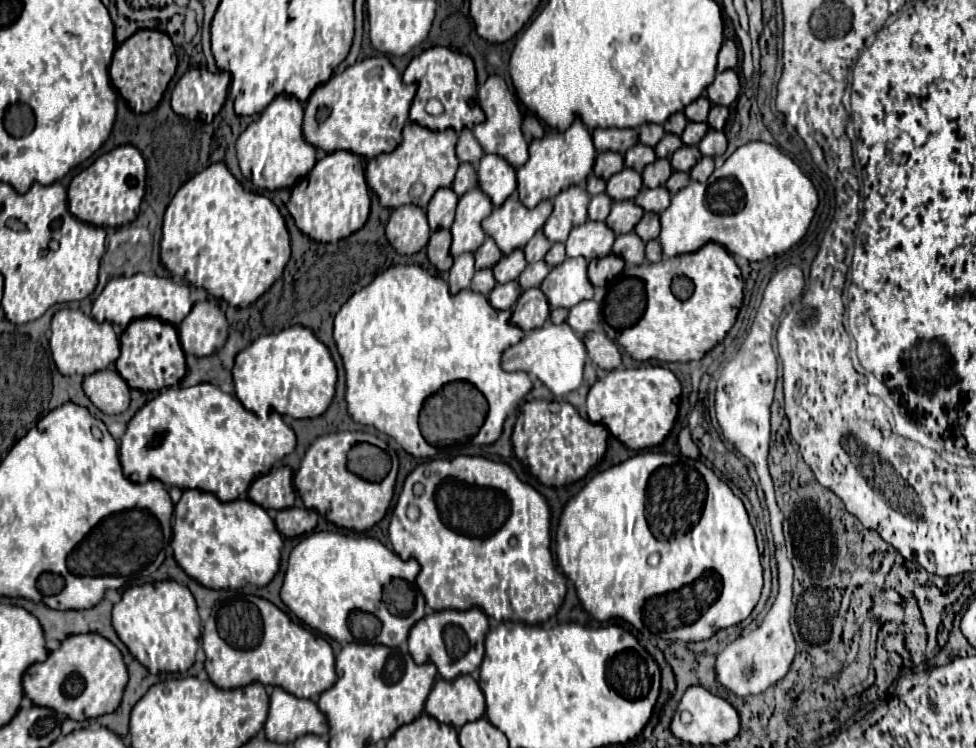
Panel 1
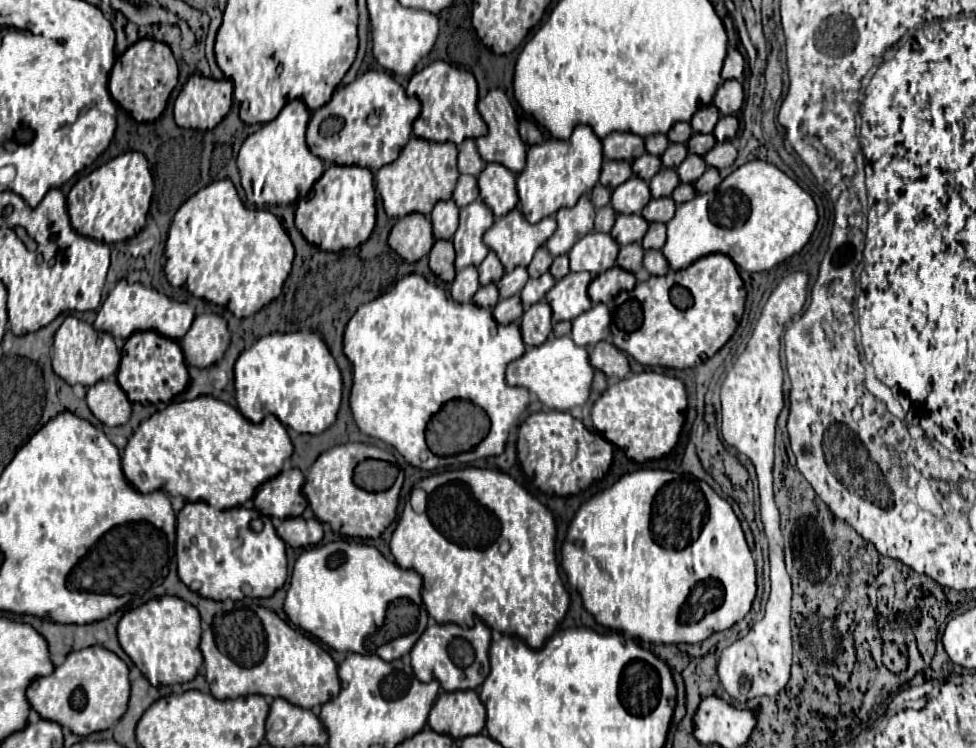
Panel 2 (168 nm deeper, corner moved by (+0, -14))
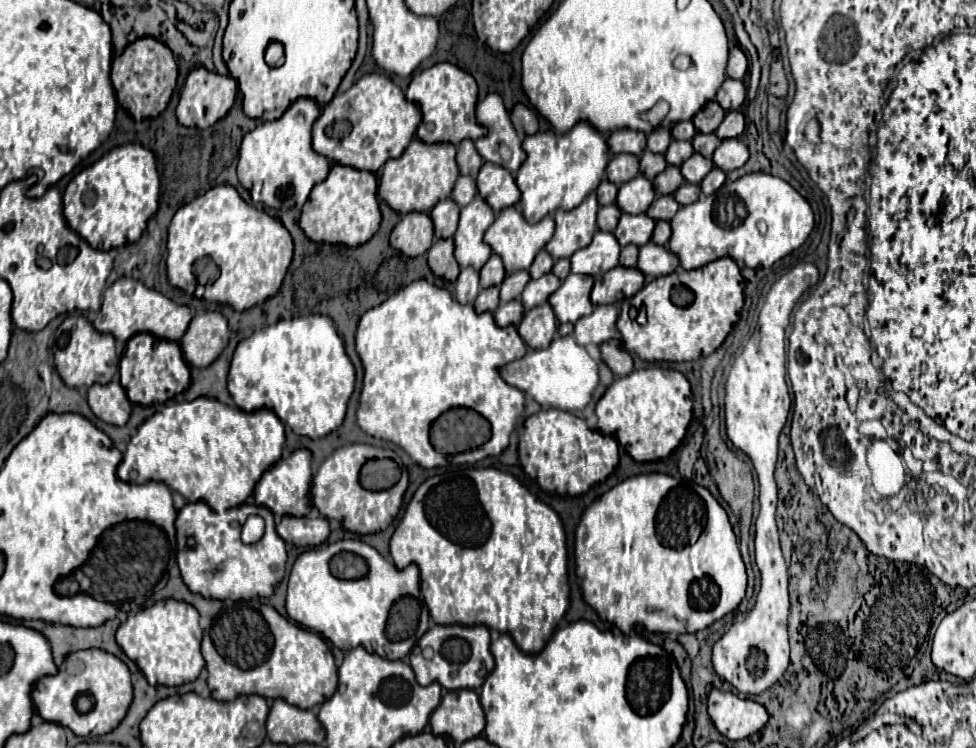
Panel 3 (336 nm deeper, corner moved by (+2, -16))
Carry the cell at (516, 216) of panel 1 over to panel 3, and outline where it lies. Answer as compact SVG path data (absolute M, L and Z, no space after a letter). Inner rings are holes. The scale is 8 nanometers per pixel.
M510 206L510 208L504 208L502 214L494 220L494 224L486 230L484 240L492 248L492 252L502 258L506 274L512 274L516 270L530 268L534 256L548 244L552 234L554 234L554 218L552 216L546 216L536 224L528 224L524 220L524 216L514 206Z

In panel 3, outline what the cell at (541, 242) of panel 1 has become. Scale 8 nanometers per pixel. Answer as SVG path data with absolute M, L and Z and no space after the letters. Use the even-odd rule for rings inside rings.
M540 250L538 256L534 258L532 266L530 266L530 276L532 278L540 278L540 276L548 274L552 270L552 266L554 266L554 258L546 250Z

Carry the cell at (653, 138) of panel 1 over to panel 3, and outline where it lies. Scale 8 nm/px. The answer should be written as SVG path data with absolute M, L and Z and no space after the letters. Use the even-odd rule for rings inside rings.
M658 126L658 128L654 128L654 132L648 136L648 150L658 152L658 154L664 154L666 148L670 146L670 142L672 142L670 130Z

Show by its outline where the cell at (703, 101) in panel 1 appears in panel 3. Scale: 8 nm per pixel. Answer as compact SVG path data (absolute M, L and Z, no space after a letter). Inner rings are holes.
M708 102L708 104L692 118L692 122L694 122L694 126L696 126L698 132L710 134L710 132L714 132L714 130L718 128L718 124L722 122L722 118L724 118L724 112L722 112L720 104L718 104L718 102Z

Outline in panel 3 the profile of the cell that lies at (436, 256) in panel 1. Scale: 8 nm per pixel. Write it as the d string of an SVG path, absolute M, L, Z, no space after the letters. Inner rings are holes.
M452 238L438 240L436 244L432 244L432 248L428 250L428 266L438 278L444 278L448 282L454 282L458 278L460 266L454 260L454 242L452 242Z

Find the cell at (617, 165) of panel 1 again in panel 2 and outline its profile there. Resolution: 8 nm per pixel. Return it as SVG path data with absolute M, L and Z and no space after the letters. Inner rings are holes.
M606 160L602 164L602 174L600 174L600 184L608 186L614 190L622 182L626 182L632 176L632 164L624 160Z

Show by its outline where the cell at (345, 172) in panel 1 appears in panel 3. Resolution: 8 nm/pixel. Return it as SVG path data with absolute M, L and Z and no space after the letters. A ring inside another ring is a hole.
M332 164L330 174L324 182L316 184L306 200L300 216L300 228L312 242L362 246L366 244L380 226L380 208L376 198L378 182L372 172L356 170L342 164Z

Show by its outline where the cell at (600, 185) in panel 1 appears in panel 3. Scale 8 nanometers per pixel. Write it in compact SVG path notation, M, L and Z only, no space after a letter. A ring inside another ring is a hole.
M602 180L598 190L598 204L600 206L608 206L608 204L614 204L616 202L616 194L618 194L618 186L616 184L610 184L608 180Z

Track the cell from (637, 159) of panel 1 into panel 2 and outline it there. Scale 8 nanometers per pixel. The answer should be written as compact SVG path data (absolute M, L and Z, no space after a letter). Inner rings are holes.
M644 152L640 158L636 158L636 160L632 162L634 174L640 176L640 178L644 178L646 182L648 182L660 168L662 168L660 156L652 156L652 154L648 154L648 152Z

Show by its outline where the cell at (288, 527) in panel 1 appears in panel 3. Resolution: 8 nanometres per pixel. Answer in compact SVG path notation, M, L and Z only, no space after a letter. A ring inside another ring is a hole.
M284 516L280 524L276 526L280 538L288 544L294 546L320 546L326 542L330 528L326 518L294 518L294 516Z

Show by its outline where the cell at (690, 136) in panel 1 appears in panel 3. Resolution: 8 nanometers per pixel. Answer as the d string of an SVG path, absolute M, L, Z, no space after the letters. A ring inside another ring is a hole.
M698 132L694 136L694 140L692 140L694 152L698 152L698 154L702 154L706 158L712 158L714 150L718 148L718 144L720 144L720 140L714 134L702 134L702 132Z

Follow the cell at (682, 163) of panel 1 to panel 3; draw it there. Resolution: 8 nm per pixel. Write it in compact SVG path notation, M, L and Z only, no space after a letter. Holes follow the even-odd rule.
M692 154L682 166L680 166L680 172L684 176L686 182L690 184L700 184L702 178L712 170L712 160L710 158L704 158L702 154Z

